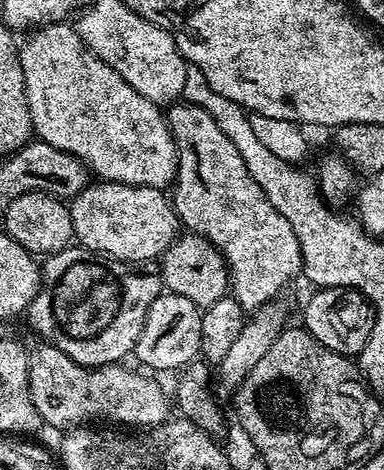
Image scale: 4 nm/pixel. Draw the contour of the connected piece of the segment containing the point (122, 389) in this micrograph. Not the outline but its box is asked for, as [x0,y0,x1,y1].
[29,340,170,428]

